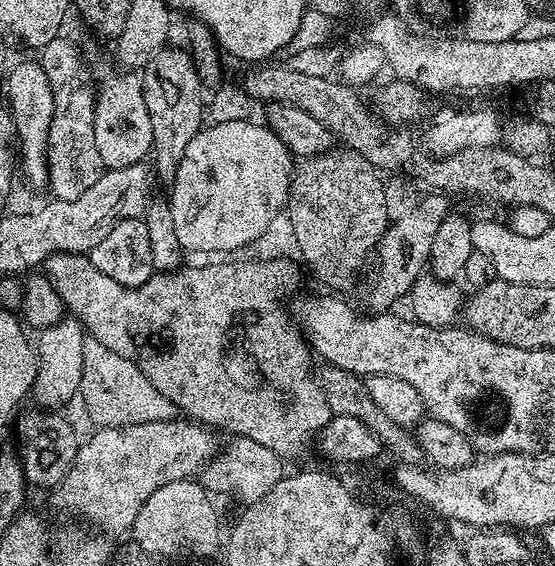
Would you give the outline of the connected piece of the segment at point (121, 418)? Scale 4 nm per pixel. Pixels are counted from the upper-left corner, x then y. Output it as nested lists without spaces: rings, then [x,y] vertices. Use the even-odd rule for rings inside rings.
[[[87,336],[84,343],[84,367],[82,368],[81,400],[86,400],[86,409],[98,427],[125,427],[140,425],[143,421],[169,421],[179,416],[177,405],[166,401],[152,383],[124,355],[116,355],[116,351],[108,351],[104,343],[96,343],[96,339]]]

